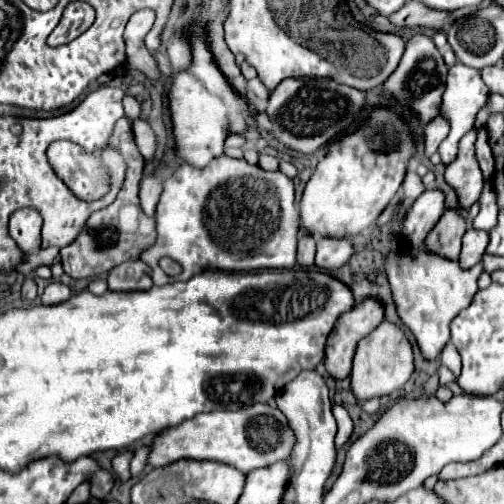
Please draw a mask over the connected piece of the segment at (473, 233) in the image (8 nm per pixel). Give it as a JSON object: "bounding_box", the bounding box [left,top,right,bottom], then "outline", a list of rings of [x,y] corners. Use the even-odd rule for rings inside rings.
{"bounding_box":[460,229,488,269],"outline":[[[468,229],[462,237],[462,251],[460,251],[460,267],[468,269],[472,265],[476,265],[488,245],[488,233],[484,231],[476,231],[476,229]]]}

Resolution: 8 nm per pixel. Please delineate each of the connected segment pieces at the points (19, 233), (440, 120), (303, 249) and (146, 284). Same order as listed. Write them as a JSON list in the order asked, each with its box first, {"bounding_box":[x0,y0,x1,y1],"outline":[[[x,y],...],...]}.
[{"bounding_box":[10,209,60,275],"outline":[[[20,209],[10,217],[10,235],[18,247],[26,253],[24,261],[18,265],[18,271],[30,275],[38,265],[52,265],[60,249],[50,247],[40,249],[40,229],[43,219],[36,209]]]},{"bounding_box":[426,117,448,157],"outline":[[[434,117],[428,125],[426,125],[426,157],[432,157],[436,151],[438,151],[438,145],[440,141],[444,141],[444,137],[448,135],[448,119],[446,117]]]},{"bounding_box":[298,231,316,265],"outline":[[[300,231],[298,237],[298,263],[300,265],[312,265],[314,263],[314,251],[316,251],[316,237],[310,233]]]},{"bounding_box":[108,261,150,291],"outline":[[[126,261],[108,273],[110,291],[146,291],[150,287],[150,269],[142,261]]]}]

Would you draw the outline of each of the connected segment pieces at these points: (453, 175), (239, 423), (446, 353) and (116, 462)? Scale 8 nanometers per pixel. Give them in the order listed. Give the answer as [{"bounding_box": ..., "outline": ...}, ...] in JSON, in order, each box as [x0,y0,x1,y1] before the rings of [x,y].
[{"bounding_box":[444,129,484,211],"outline":[[[472,129],[462,137],[456,161],[452,161],[452,165],[446,165],[446,173],[444,173],[446,183],[458,195],[460,209],[466,211],[472,207],[474,201],[478,201],[484,185],[482,171],[474,157],[474,141],[476,141],[476,129]]]},{"bounding_box":[148,405,294,473],"outline":[[[252,405],[240,411],[212,411],[198,413],[192,419],[180,421],[180,425],[172,425],[162,429],[150,447],[148,465],[164,467],[178,459],[210,459],[218,463],[226,463],[236,467],[242,473],[252,469],[260,469],[272,465],[276,461],[284,461],[294,445],[292,431],[288,429],[286,417],[280,409],[272,409],[270,405]]]},{"bounding_box":[440,343,462,377],"outline":[[[448,343],[440,355],[440,361],[442,365],[446,365],[456,377],[460,375],[460,369],[462,369],[462,363],[460,363],[460,353],[456,351],[456,347],[452,343]]]},{"bounding_box":[112,453,132,481],"outline":[[[118,453],[114,459],[112,459],[112,467],[114,467],[114,473],[126,481],[130,479],[130,471],[128,471],[128,465],[130,465],[130,459],[132,459],[132,453]]]}]

